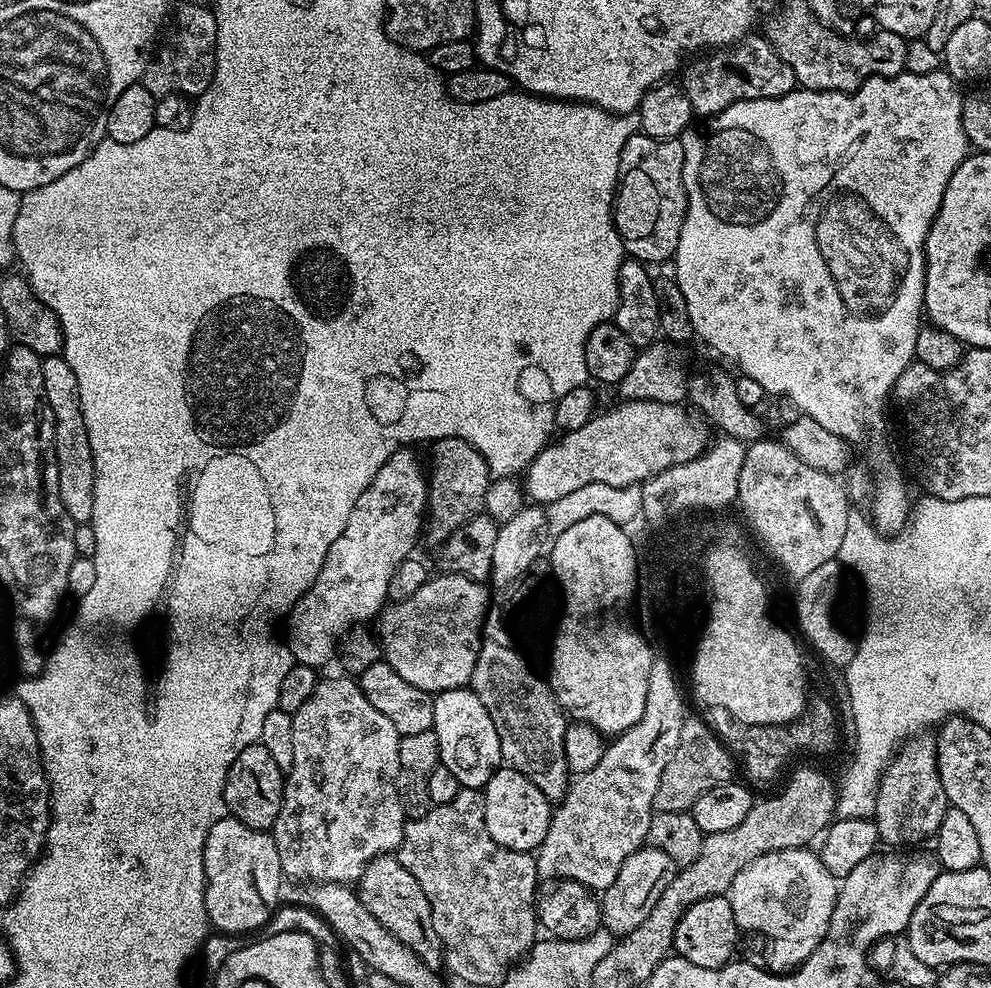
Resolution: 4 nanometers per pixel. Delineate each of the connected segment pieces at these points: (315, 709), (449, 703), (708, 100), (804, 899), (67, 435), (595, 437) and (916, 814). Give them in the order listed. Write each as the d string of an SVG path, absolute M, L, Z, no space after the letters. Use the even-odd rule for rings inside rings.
M352 678L344 680L324 680L317 683L314 694L302 702L297 712L292 713L292 733L294 734L294 762L286 770L284 781L284 797L282 806L278 810L278 818L270 829L274 842L278 846L278 858L280 859L280 871L285 877L292 880L312 880L322 884L342 884L352 886L359 881L360 875L366 870L366 866L374 858L395 853L400 847L404 837L404 826L406 817L396 789L396 775L400 769L398 762L398 746L400 745L401 734L394 730L390 718L386 718L375 706L370 706L366 694L362 694L359 683Z
M471 687L455 688L435 697L432 731L438 738L440 763L454 774L454 778L458 778L461 788L483 789L496 769L501 767L498 730L494 730L494 722L486 706L482 706Z
M749 34L723 50L709 51L696 58L701 60L693 59L693 64L689 63L683 69L682 87L686 98L690 98L690 106L697 117L714 117L734 102L785 96L797 87L794 70L790 70L790 66L782 62L780 55L763 35L756 35Z
M802 847L762 854L762 858L750 862L750 866L730 882L726 895L741 933L764 937L772 932L778 936L807 937L828 932L838 880L826 870L815 851L808 851L812 850Z
M63 355L45 356L42 359L42 378L44 379L44 385L46 386L46 402L50 402L50 410L54 414L56 465L58 466L58 490L60 491L60 497L62 498L62 506L66 506L66 514L70 514L70 518L75 524L86 524L91 521L92 515L94 514L94 482L96 481L96 475L94 474L94 454L90 450L90 438L88 437L88 431L86 430L86 422L84 421L82 406L80 405L80 395L78 394L78 374L74 374L74 370L70 370L70 362L66 362Z
M626 400L617 405L617 408L612 408L609 412L601 411L594 415L592 420L578 430L563 433L560 436L561 440L553 439L532 459L532 463L528 465L522 476L523 491L529 501L540 506L547 506L557 502L558 498L565 498L574 490L580 490L582 486L588 486L591 483L605 483L607 486L616 488L640 486L668 468L696 460L704 455L709 447L708 421L693 414L687 407L684 409L684 406L680 404L663 404L649 400Z
M931 735L923 736L909 739L892 757L880 777L874 819L885 845L920 846L923 840L931 841L938 826L942 826L942 818L948 813L950 805L938 770L936 742Z

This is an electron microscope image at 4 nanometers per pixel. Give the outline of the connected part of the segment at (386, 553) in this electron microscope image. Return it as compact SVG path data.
M401 450L395 452L391 458L382 466L382 470L372 479L370 486L366 486L366 490L362 490L362 494L358 498L358 502L354 502L354 510L350 510L350 518L346 518L346 530L338 537L332 546L330 546L326 554L322 566L318 570L318 574L314 578L314 582L300 596L300 599L292 605L291 612L287 613L286 621L288 620L288 637L286 643L288 649L292 652L292 659L297 664L305 664L311 668L320 670L328 659L335 657L338 652L338 645L342 637L353 627L351 626L355 620L364 620L367 616L375 617L377 613L385 607L386 597L388 595L388 584L391 581L391 576L399 568L399 564L413 555L412 547L416 544L416 539L421 539L422 525L426 520L426 505L428 503L428 482L426 479L425 469L422 464L416 461L416 456L412 450Z

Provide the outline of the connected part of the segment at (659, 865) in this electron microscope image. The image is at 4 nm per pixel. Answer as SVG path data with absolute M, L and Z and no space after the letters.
M643 846L630 854L618 870L617 878L599 897L603 927L611 932L613 937L619 938L642 926L650 910L654 910L656 903L662 898L666 886L670 886L670 882L676 877L677 871L677 865L657 848Z

